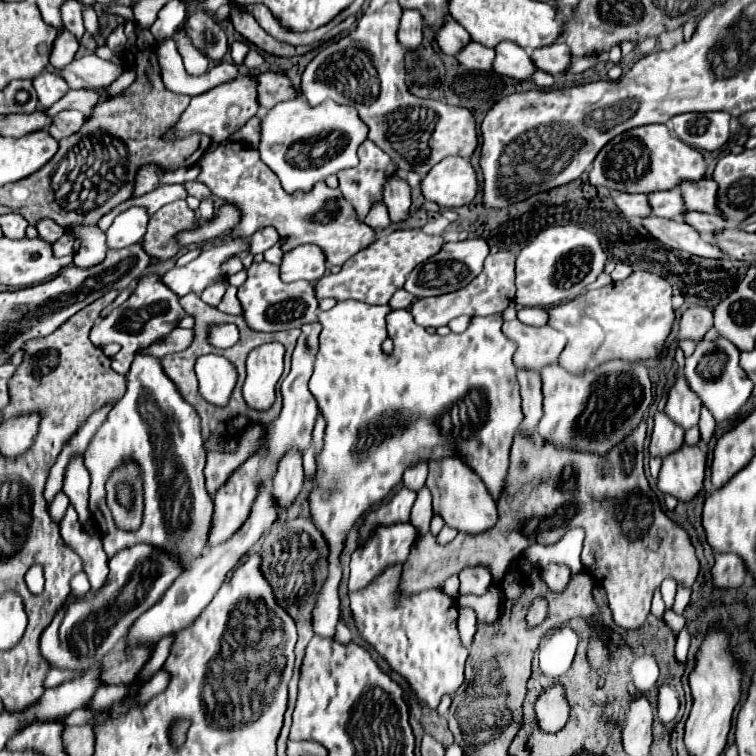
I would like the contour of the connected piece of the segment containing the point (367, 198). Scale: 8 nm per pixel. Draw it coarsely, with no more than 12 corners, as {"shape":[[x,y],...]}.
{"shape":[[374,142],[358,148],[360,164],[338,172],[344,198],[364,218],[394,162]]}

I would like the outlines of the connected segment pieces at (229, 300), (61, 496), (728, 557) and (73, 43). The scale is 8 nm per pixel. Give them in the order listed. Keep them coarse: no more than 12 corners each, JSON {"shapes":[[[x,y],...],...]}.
{"shapes":[[[234,286],[226,288],[220,312],[240,314],[240,302],[236,298]],[[58,492],[50,502],[50,516],[54,522],[62,520],[68,496]],[[716,554],[712,580],[738,588],[748,566],[738,554]],[[62,30],[54,40],[50,64],[64,68],[78,52],[78,38]]]}

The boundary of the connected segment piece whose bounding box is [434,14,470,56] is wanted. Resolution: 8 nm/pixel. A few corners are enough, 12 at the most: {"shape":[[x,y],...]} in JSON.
{"shape":[[450,14],[434,32],[440,50],[454,56],[470,34]]}

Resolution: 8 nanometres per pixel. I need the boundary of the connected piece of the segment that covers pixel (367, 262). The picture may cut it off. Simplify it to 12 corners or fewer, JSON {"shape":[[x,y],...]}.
{"shape":[[394,230],[354,254],[316,296],[386,304],[442,236]]}

